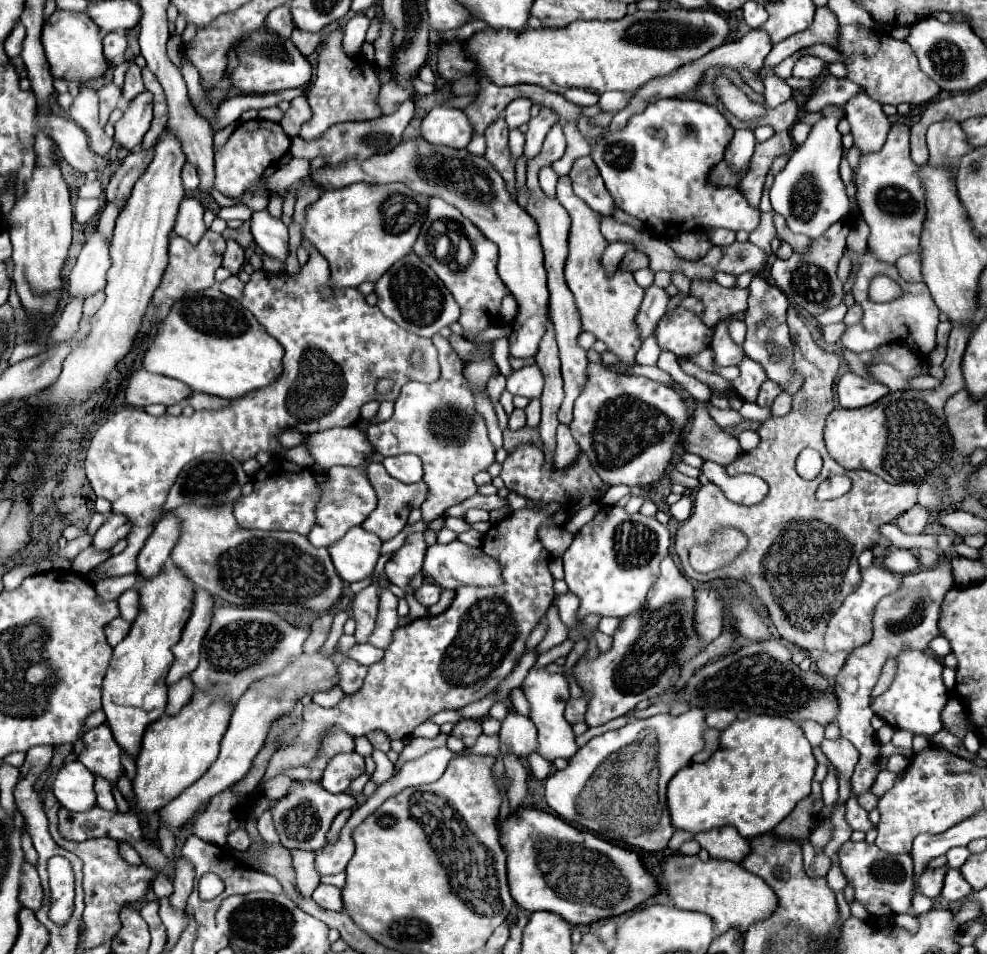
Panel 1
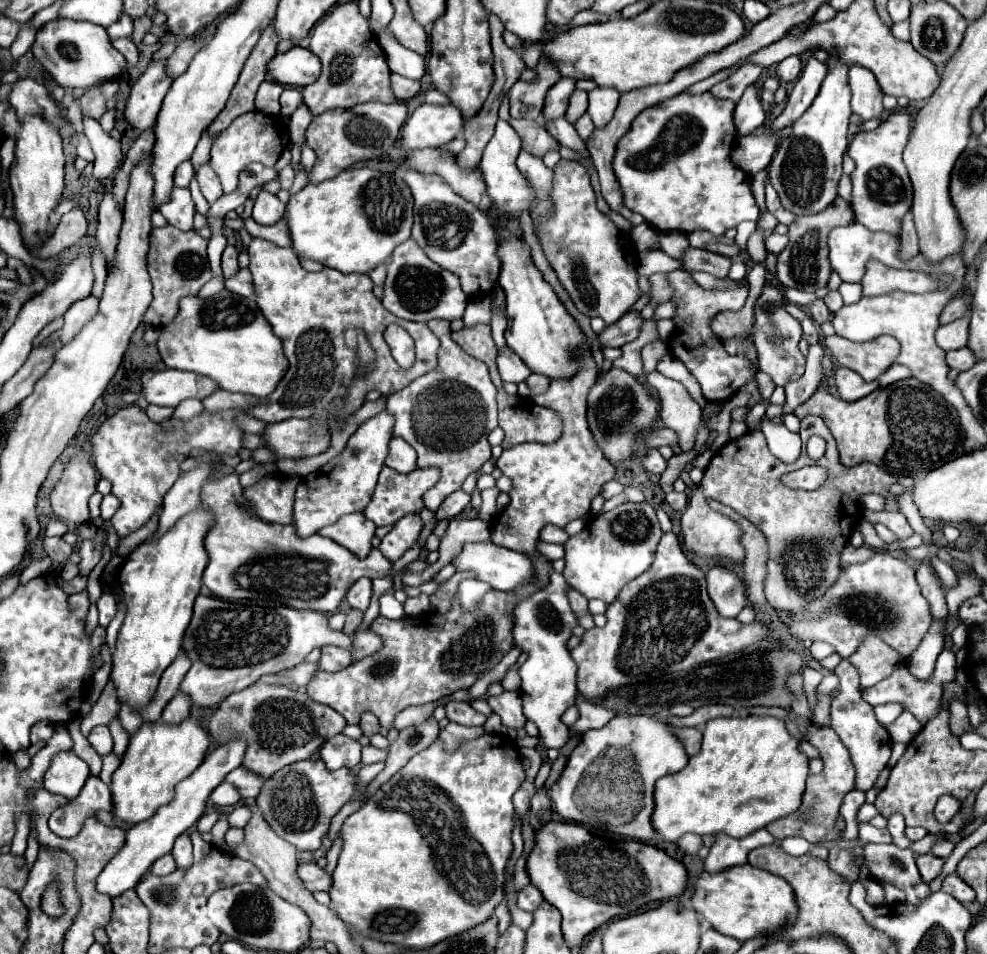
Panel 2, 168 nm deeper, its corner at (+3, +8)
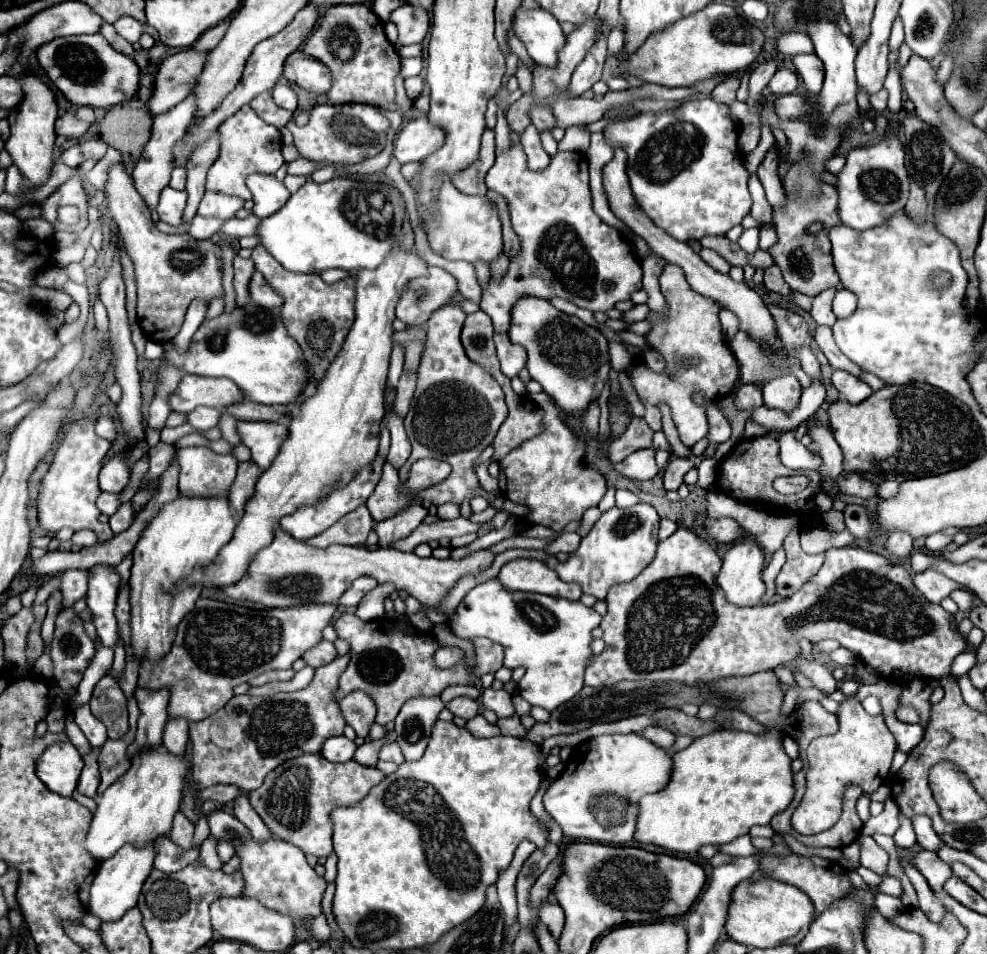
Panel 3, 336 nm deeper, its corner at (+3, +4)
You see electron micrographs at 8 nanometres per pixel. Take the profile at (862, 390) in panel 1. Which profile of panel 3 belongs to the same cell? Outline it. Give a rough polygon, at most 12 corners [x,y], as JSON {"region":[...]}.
{"region":[[844,370],[832,374],[832,384],[850,404],[872,394],[872,388]]}

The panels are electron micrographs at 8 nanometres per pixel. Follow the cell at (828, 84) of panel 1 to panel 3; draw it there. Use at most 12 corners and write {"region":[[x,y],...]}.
{"region":[[796,54],[796,72],[806,92],[820,92],[824,67],[816,54]]}

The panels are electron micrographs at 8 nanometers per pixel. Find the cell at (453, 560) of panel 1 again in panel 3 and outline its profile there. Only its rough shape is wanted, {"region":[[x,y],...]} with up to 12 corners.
{"region":[[512,560],[498,580],[508,590],[538,592],[568,600],[580,584],[562,582],[540,560]]}

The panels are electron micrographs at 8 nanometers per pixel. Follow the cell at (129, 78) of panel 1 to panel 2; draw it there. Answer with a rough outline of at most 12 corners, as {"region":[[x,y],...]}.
{"region":[[130,38],[114,40],[112,46],[136,66],[138,50]]}

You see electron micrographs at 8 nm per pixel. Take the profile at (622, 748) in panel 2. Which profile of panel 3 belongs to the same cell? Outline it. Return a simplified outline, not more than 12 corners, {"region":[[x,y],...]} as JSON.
{"region":[[638,734],[572,750],[544,794],[568,840],[630,844],[672,756]]}

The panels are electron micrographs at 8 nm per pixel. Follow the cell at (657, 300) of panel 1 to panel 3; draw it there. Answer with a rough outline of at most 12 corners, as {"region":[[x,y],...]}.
{"region":[[528,296],[508,336],[560,410],[584,416],[610,372],[600,330]]}

